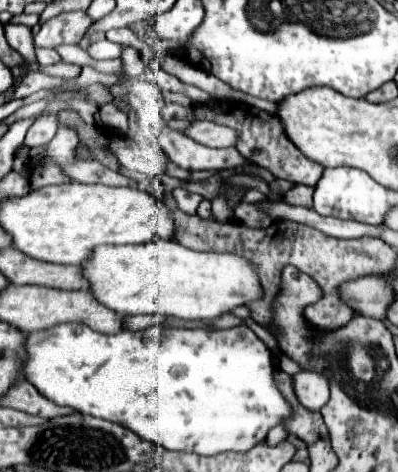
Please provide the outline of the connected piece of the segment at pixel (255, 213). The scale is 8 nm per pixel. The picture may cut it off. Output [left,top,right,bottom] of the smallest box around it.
[233,203,271,229]

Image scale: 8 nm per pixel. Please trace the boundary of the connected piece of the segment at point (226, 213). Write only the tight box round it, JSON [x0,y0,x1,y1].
[213,199,233,223]

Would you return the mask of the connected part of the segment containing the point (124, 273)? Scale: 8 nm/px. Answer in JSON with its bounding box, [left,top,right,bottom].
[81,239,263,319]

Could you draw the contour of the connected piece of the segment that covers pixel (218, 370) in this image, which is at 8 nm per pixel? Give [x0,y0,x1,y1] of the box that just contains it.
[23,323,291,455]

